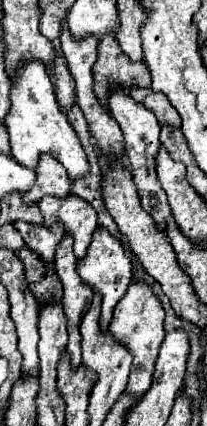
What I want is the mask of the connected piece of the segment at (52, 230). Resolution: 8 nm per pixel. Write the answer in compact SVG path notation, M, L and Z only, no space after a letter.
M54 224L54 226L30 226L28 232L28 246L30 250L34 250L44 262L54 262L54 250L58 246L58 242L64 236L64 226L62 224Z

